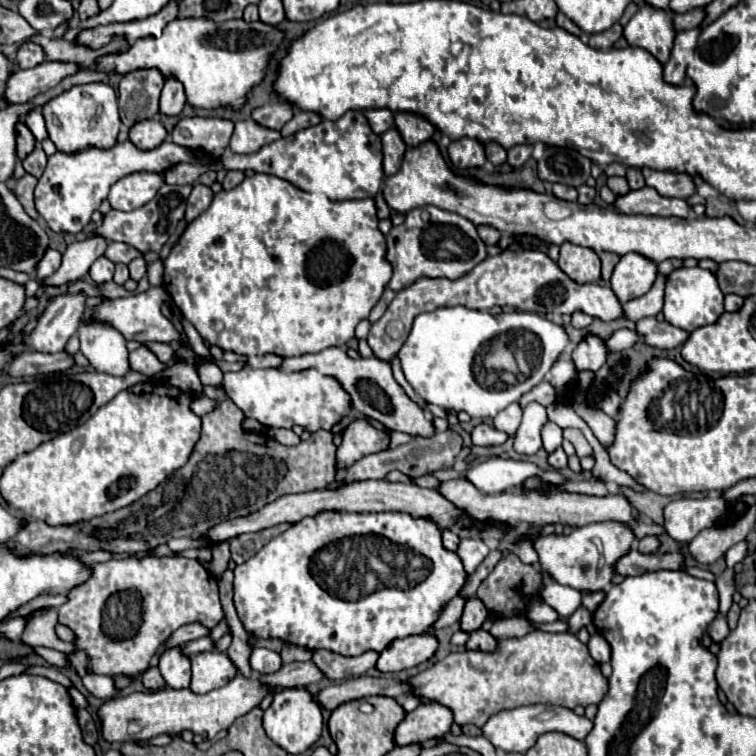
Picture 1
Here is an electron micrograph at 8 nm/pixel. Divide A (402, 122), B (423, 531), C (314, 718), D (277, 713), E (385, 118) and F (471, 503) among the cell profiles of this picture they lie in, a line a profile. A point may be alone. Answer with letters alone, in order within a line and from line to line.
A
B
C D
E
F

